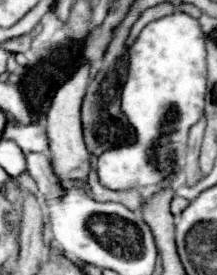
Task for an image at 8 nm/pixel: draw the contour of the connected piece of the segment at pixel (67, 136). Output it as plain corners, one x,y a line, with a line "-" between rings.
82,64
78,66
72,76
54,92
50,108
48,108
48,138
50,138
50,164
54,168
54,172
62,178
64,186
74,186
78,188
80,184
86,182
90,164
90,152
84,146
84,138
82,138
82,122
80,122
80,104
88,86
88,72
90,72
90,64

